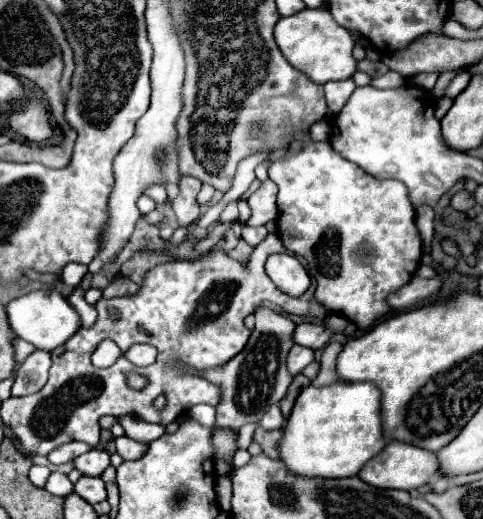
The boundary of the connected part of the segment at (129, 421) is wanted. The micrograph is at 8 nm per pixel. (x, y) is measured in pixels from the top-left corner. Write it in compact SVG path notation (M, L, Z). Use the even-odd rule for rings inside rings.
M120 416L118 422L124 426L126 430L126 436L134 438L134 440L140 440L140 442L146 442L150 444L152 440L160 438L164 434L164 426L160 424L150 424L150 422L144 422L140 420L138 416Z

